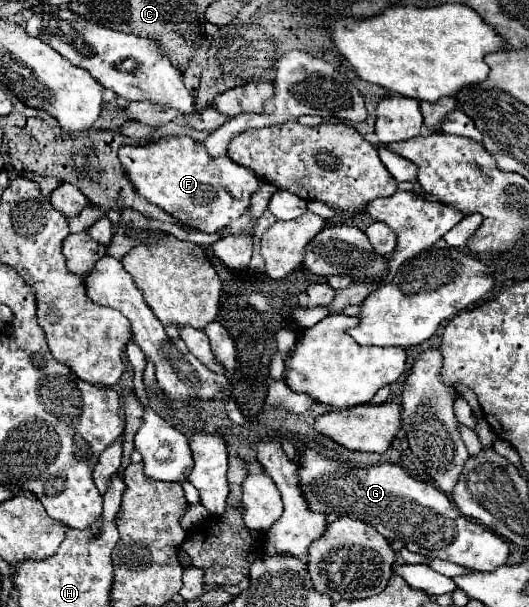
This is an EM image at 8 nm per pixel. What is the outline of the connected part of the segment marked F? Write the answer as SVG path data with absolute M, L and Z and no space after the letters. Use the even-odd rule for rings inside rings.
M160 137L146 145L124 145L118 157L140 195L202 233L216 233L236 221L250 205L250 193L262 183L252 169L228 157L210 157L206 147L190 137Z

